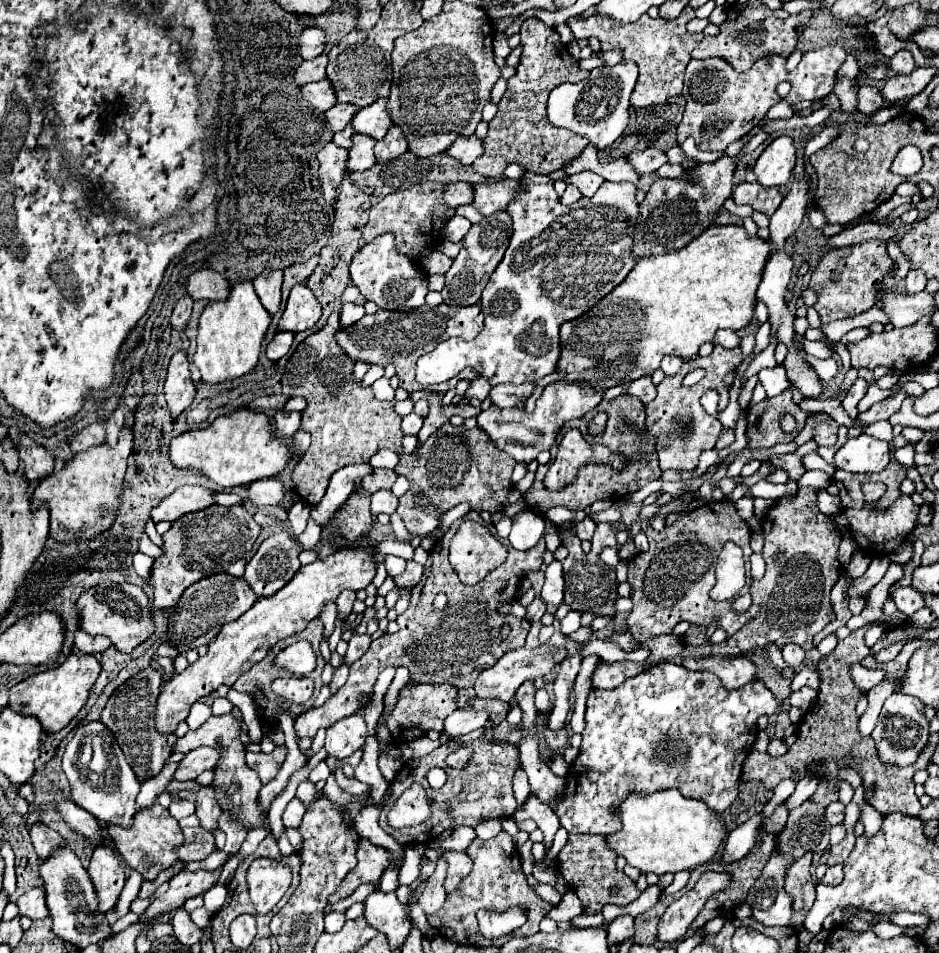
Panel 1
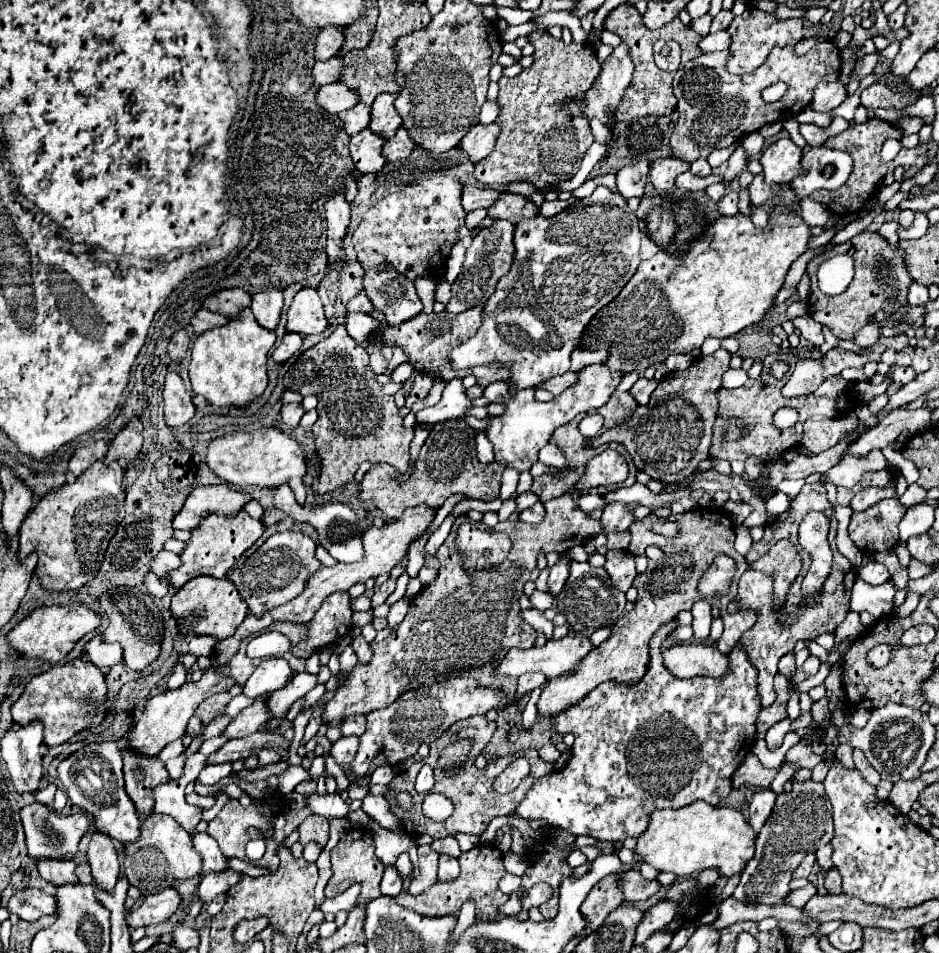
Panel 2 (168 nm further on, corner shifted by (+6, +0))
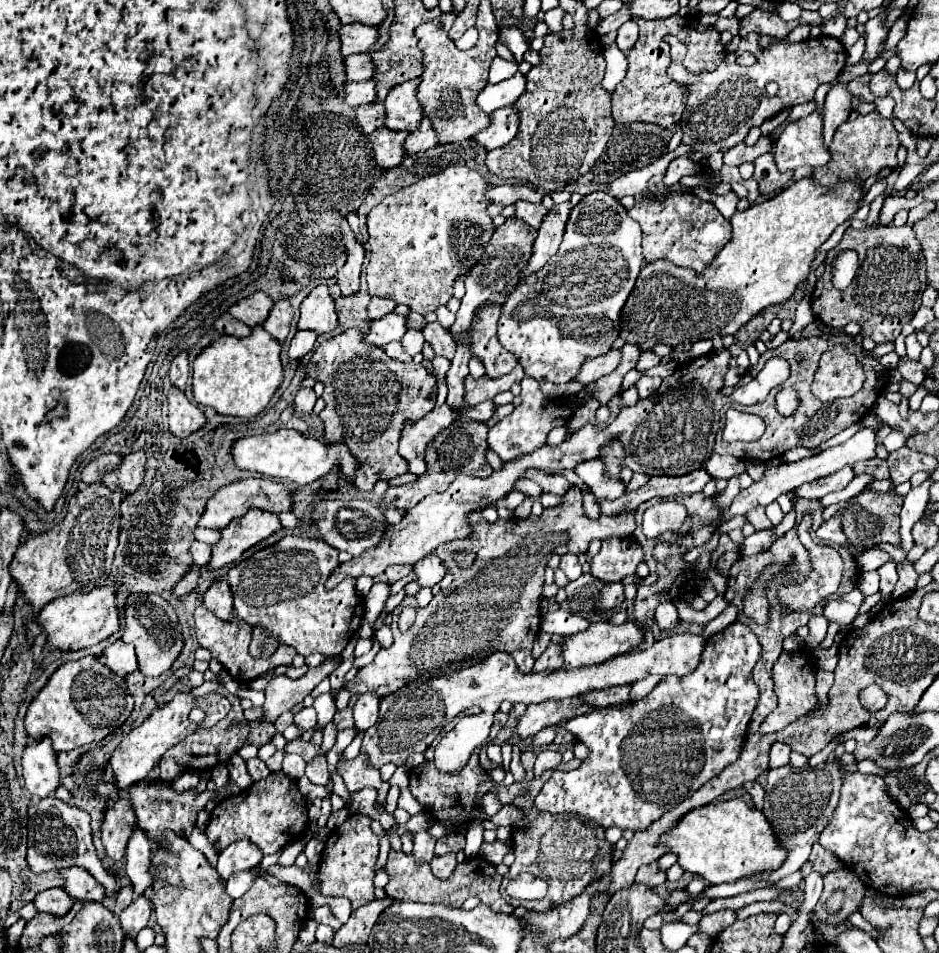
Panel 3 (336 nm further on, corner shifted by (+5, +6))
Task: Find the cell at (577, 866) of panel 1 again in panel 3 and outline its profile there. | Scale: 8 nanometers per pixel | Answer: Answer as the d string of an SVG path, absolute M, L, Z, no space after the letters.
M650 863L650 865L642 865L638 875L636 875L636 885L646 885L650 889L662 885L666 881L666 873L658 869L658 863Z

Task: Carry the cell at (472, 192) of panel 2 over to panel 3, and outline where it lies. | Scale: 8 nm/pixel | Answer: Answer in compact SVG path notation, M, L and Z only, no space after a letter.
M502 185L502 187L490 187L486 191L486 199L496 203L496 205L512 205L516 201L532 201L532 203L538 203L542 199L542 191L538 189L530 189L528 185Z

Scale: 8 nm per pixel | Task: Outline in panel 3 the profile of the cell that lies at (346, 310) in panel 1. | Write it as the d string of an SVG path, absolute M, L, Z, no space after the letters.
M388 313L380 319L370 319L370 325L362 333L362 337L366 337L366 341L370 341L370 345L384 347L390 341L400 341L404 333L406 333L404 317Z

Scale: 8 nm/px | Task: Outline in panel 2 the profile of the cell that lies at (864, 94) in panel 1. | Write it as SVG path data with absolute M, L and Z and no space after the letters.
M873 83L871 87L867 87L861 93L861 105L867 109L895 109L895 111L903 111L905 107L913 105L919 99L919 95L915 91L909 93L895 93L891 91L887 85L883 83Z

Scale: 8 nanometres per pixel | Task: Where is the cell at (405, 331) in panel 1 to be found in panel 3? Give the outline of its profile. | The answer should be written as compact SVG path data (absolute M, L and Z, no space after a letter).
M488 301L472 317L470 327L454 337L456 343L466 343L472 349L472 357L478 357L484 363L488 377L502 377L518 365L518 359L496 339L498 317L500 305Z

